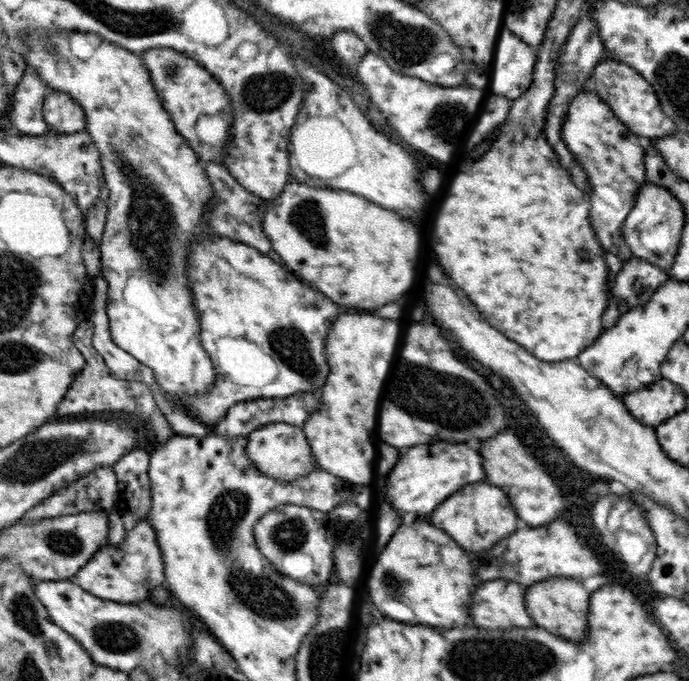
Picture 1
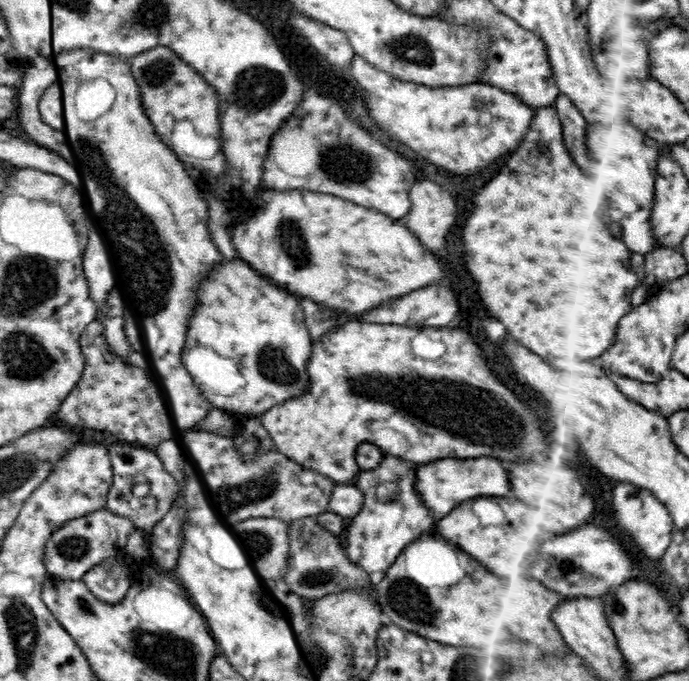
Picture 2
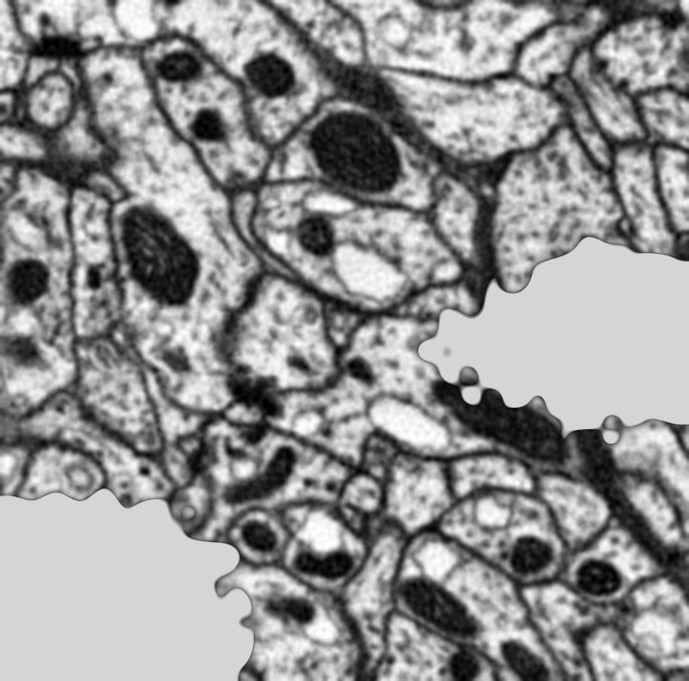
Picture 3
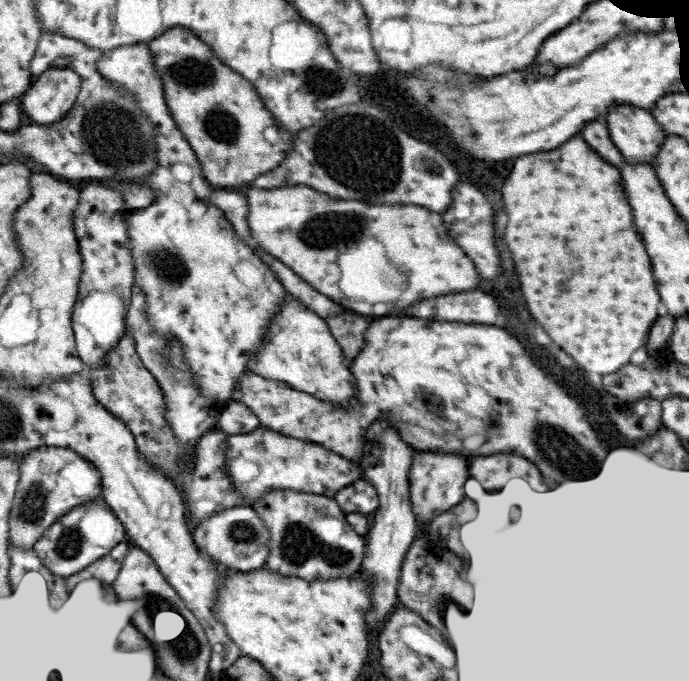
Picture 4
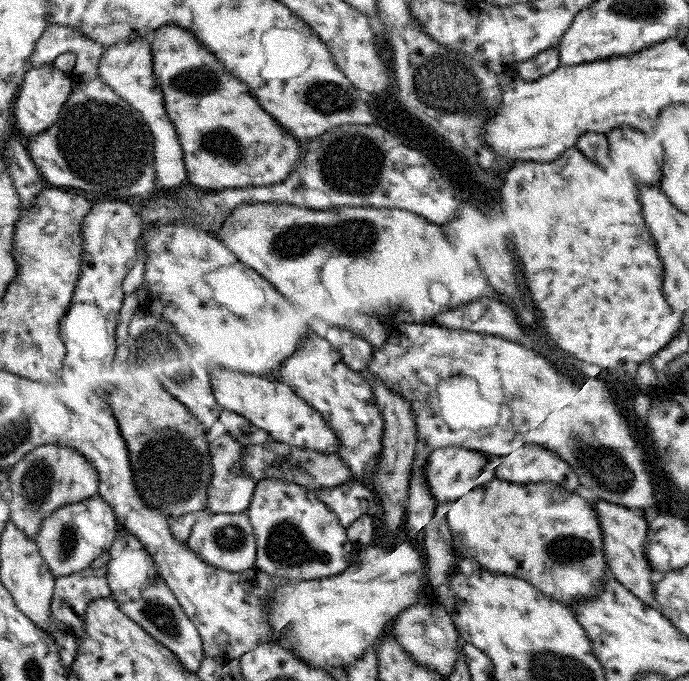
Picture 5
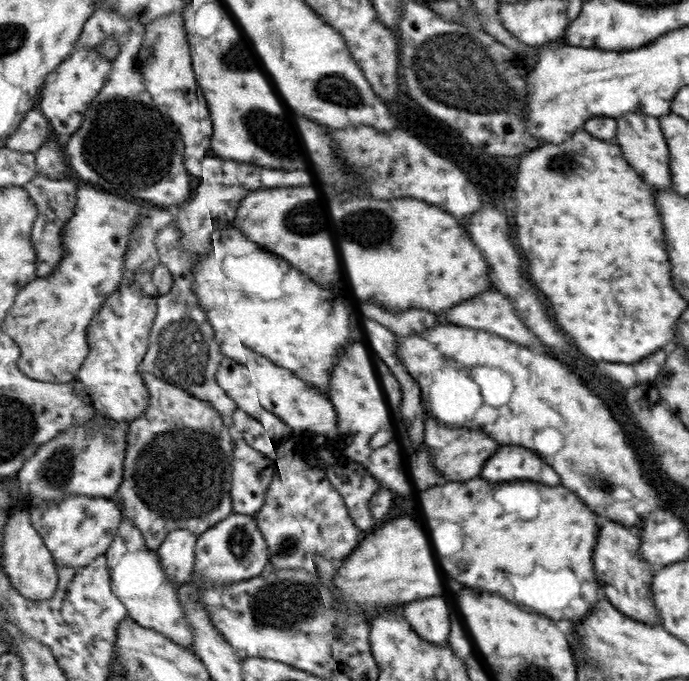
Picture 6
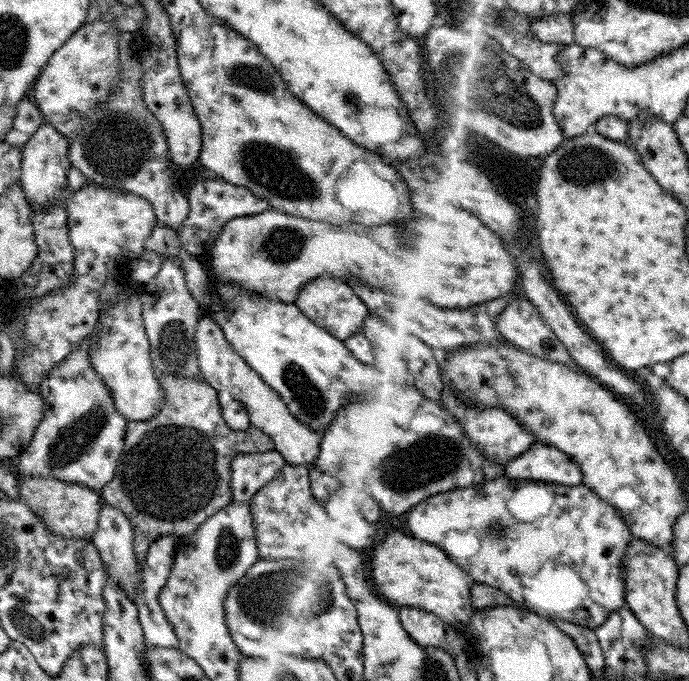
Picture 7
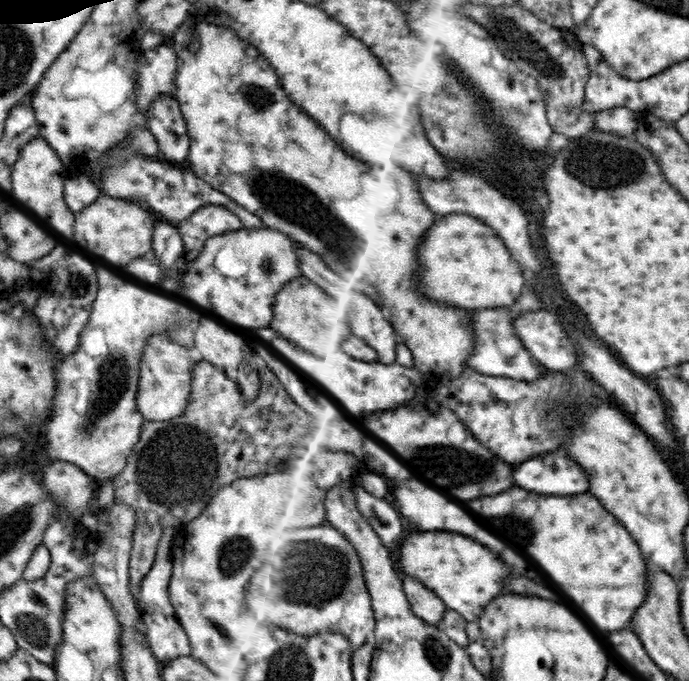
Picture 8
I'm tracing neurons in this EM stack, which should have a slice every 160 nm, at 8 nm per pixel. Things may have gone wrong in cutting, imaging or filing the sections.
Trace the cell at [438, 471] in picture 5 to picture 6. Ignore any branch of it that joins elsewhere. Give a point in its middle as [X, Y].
[459, 454]

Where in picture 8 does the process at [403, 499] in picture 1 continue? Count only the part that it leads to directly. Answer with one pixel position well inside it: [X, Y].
[549, 474]

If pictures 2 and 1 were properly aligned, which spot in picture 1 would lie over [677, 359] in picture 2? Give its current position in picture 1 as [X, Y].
[667, 360]

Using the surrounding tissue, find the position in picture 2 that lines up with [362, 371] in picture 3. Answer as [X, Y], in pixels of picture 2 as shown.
[351, 379]

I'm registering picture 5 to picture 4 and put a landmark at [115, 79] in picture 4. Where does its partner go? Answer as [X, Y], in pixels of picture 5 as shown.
[103, 87]

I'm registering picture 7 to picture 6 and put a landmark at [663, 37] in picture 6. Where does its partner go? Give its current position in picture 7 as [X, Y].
[668, 41]

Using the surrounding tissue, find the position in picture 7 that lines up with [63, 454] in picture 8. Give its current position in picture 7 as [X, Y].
[58, 460]

